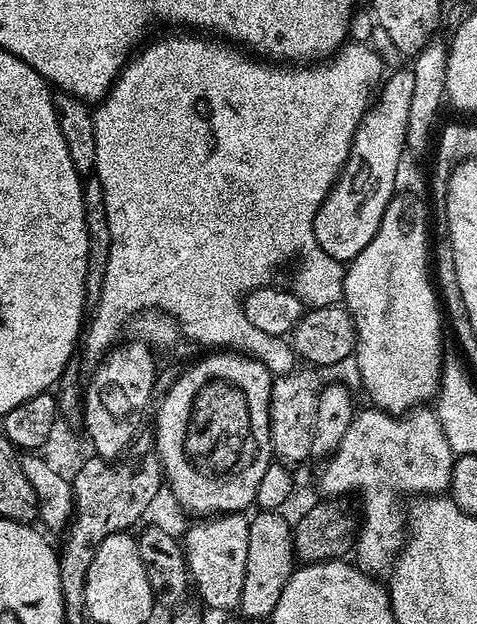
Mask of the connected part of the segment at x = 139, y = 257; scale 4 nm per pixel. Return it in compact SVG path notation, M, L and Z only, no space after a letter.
M194 34L186 35L190 36L174 36L171 40L158 40L155 44L147 43L123 68L105 100L101 101L92 112L96 134L94 172L104 186L104 210L108 214L110 253L108 266L104 270L102 289L93 305L92 315L84 324L84 335L80 340L82 364L86 370L97 368L102 357L121 337L118 335L121 334L122 327L126 323L127 327L135 318L148 312L165 312L167 316L173 318L185 339L187 336L198 344L229 346L235 352L261 360L273 377L286 376L295 371L298 364L294 349L283 336L264 334L263 331L249 326L238 328L238 320L240 324L242 316L240 297L254 288L267 287L273 281L270 279L277 274L278 267L285 260L298 259L292 291L294 295L301 298L303 305L310 308L328 308L342 300L340 285L344 275L343 261L334 260L328 254L324 254L324 250L318 248L318 244L314 241L314 219L324 198L330 193L334 181L338 179L344 165L351 159L358 123L371 103L376 85L384 76L382 60L372 49L365 48L362 44L347 42L338 49L336 58L327 58L317 66L279 66L274 62L251 58L241 47L231 46L226 42L215 42L213 39L197 40L194 37L197 35Z

